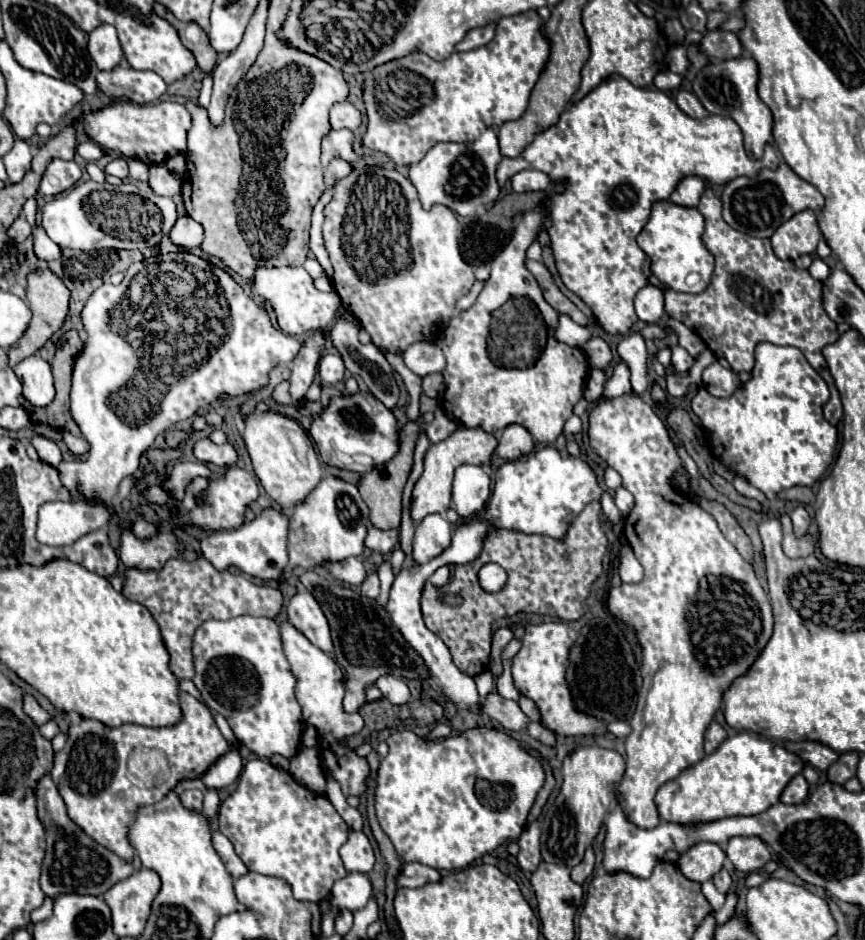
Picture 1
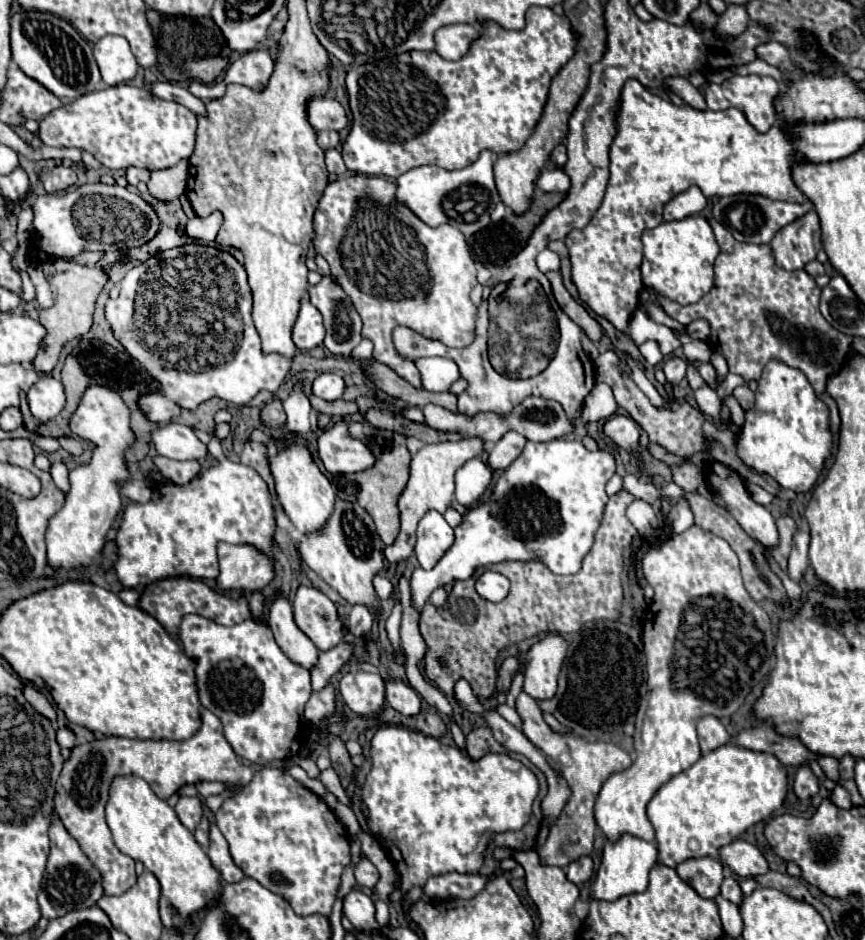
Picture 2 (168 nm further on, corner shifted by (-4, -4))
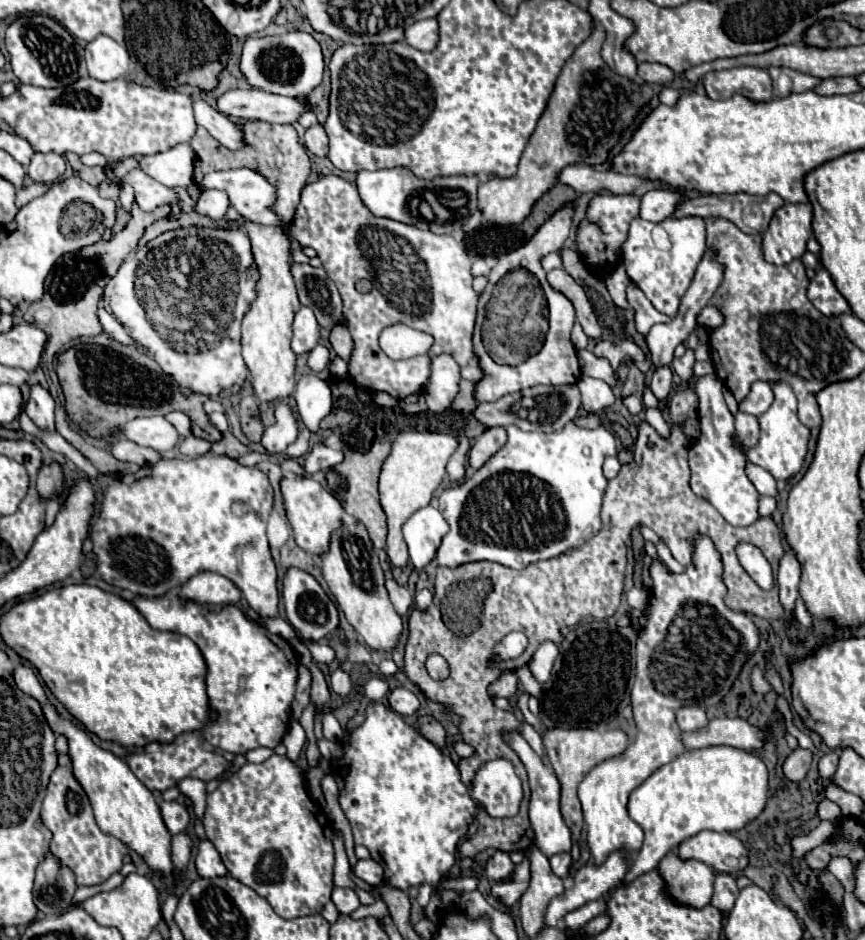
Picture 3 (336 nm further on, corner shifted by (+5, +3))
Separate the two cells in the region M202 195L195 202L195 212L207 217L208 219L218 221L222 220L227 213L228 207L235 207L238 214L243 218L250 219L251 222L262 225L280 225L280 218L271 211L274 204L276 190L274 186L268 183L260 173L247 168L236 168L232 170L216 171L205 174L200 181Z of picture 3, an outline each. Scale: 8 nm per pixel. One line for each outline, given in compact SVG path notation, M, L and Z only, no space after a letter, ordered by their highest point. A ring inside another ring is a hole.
M236 168L232 170L216 171L205 174L200 181L200 187L205 189L218 189L226 192L230 204L238 210L243 218L262 225L280 225L280 218L271 211L274 204L276 190L268 183L260 173L247 168Z
M202 189L201 194L194 204L195 212L214 221L222 220L228 207L231 206L226 192L218 189Z

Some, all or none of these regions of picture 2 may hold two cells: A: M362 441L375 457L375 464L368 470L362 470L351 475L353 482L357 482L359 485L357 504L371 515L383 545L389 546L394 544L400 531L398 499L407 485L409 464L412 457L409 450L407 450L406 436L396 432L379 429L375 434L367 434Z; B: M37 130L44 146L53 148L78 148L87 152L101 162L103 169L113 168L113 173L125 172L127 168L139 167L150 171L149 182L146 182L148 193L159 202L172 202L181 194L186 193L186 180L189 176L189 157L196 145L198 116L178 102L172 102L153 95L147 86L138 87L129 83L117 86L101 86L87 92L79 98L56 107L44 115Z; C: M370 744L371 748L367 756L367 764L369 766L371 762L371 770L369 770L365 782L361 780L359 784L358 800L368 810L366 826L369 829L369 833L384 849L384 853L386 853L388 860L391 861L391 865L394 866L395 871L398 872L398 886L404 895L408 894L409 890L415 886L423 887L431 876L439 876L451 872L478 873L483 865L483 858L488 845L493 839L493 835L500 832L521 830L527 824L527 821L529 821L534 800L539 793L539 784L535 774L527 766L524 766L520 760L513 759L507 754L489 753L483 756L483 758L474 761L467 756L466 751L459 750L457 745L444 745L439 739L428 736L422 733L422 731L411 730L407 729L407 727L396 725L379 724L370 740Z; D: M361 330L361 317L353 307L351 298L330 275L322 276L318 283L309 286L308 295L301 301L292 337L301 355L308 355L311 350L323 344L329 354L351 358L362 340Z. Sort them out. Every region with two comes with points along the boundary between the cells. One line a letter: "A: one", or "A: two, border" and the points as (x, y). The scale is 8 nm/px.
A: one
B: two, border (187, 161), (180, 160), (169, 167), (152, 169), (150, 171)
C: one
D: two, border (307, 296), (307, 299), (322, 317), (325, 333), (323, 343)

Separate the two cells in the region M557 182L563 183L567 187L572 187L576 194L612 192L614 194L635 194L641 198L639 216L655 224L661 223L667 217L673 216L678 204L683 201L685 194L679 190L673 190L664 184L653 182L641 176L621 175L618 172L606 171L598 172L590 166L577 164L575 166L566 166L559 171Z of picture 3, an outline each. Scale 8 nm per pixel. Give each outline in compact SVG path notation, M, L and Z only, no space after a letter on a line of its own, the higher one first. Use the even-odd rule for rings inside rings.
M577 164L559 171L557 182L572 187L576 194L612 192L614 194L635 194L642 198L646 191L665 187L641 176L621 175L618 172L598 172L590 166Z
M669 186L653 188L642 195L639 216L647 222L661 223L667 217L673 216L684 197L683 192Z

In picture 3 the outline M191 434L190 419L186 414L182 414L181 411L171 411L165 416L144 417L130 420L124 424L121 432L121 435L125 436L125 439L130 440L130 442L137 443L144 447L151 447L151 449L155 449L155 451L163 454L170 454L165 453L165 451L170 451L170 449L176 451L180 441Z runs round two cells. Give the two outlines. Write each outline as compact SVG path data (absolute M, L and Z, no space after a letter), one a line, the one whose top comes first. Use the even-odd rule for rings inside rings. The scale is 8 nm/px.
M171 411L165 417L176 427L182 439L192 434L191 422L186 414L182 414L181 411Z
M165 416L144 417L130 420L128 423L124 424L121 435L125 436L125 439L130 440L130 442L137 443L144 447L151 447L151 449L155 449L155 451L163 454L170 454L165 453L165 451L170 451L170 449L176 451L182 440L176 427L174 427Z

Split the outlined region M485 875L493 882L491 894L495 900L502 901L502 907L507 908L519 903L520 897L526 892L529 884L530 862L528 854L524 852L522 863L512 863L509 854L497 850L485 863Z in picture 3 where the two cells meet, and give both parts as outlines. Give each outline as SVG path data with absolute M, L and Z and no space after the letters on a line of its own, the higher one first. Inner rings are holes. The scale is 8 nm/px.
M497 850L484 866L485 875L490 882L505 882L515 869L515 863L512 863L509 854L502 850Z
M525 851L522 863L515 865L513 874L508 880L505 882L493 882L491 894L498 903L499 899L504 903L504 905L500 904L502 907L514 906L515 903L519 903L520 897L526 892L529 884L529 876L531 876L530 862L528 854Z

